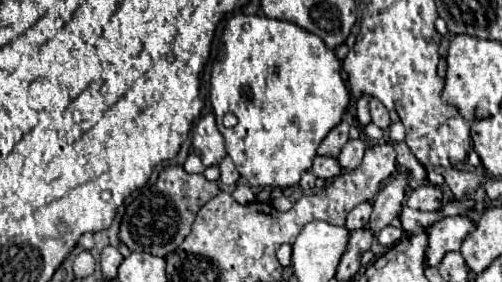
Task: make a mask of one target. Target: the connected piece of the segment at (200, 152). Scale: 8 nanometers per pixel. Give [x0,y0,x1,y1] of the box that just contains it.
[192,114,226,166]

